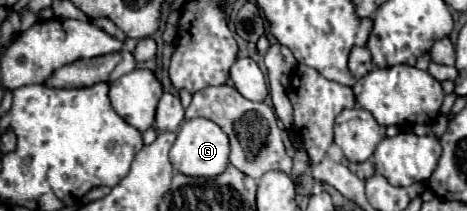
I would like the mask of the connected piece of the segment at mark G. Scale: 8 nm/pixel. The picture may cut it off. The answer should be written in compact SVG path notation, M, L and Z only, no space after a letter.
M208 118L184 120L178 128L176 142L170 148L170 162L174 170L186 176L196 176L196 178L212 178L212 176L222 174L230 164L228 156L230 156L228 136L222 132L222 128L216 122Z

